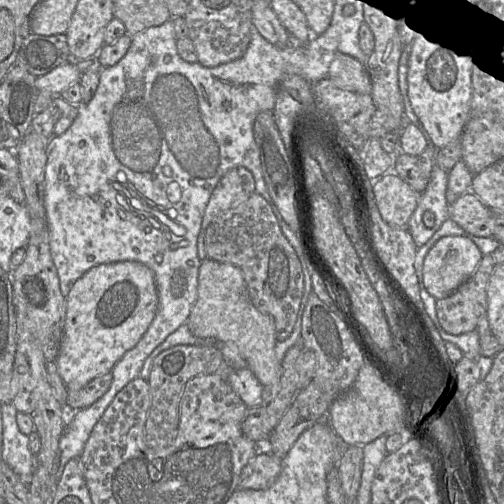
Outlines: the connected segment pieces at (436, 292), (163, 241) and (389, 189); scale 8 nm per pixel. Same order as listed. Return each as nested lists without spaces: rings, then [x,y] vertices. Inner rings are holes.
[[[464,236],[440,238],[428,251],[423,262],[423,281],[428,292],[435,299],[443,299],[457,290],[476,270],[482,252],[477,245]]]
[[[173,17],[160,26],[147,28],[131,37],[130,47],[124,57],[113,66],[103,67],[97,90],[92,99],[88,103],[80,105],[79,113],[69,129],[61,136],[54,139],[47,148],[44,206],[49,228],[50,253],[57,270],[62,295],[66,298],[74,282],[92,267],[121,261],[136,261],[150,268],[154,273],[158,292],[158,309],[153,321],[139,342],[132,349],[128,350],[112,368],[112,381],[107,392],[91,406],[70,412],[68,416],[65,417],[65,427],[59,440],[59,458],[57,458],[57,462],[53,465],[54,476],[59,468],[56,482],[66,463],[72,458],[80,458],[93,427],[99,421],[115,395],[130,381],[139,377],[149,355],[162,344],[170,334],[176,331],[182,324],[187,323],[191,309],[198,296],[198,274],[201,261],[198,257],[197,239],[201,230],[205,208],[213,190],[218,185],[221,178],[233,168],[240,166],[247,168],[254,177],[255,192],[269,203],[276,219],[282,221],[269,198],[270,194],[262,174],[259,150],[254,140],[253,124],[259,113],[263,111],[273,111],[278,85],[287,76],[301,76],[306,80],[309,90],[312,90],[317,82],[328,77],[329,69],[326,63],[312,62],[312,65],[302,65],[302,63],[298,61],[303,60],[303,52],[295,50],[295,47],[276,47],[267,41],[255,27],[251,29],[251,41],[249,46],[239,59],[216,67],[205,67],[199,62],[186,62],[180,57],[177,51],[177,39],[175,30],[173,29],[174,23],[172,18]]]
[[[387,172],[373,184],[372,191],[382,219],[396,228],[407,228],[419,194],[396,172]]]

